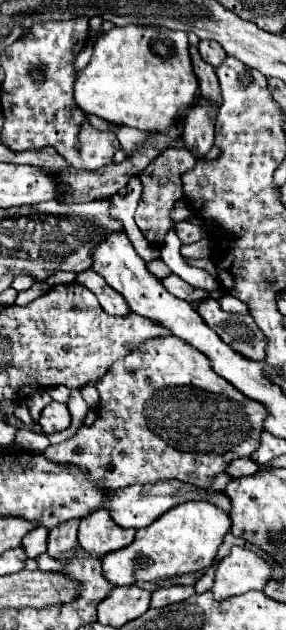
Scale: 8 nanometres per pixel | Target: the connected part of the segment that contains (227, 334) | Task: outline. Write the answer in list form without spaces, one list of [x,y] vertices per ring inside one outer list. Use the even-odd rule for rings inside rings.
[[[214,298],[200,302],[196,312],[204,322],[234,350],[246,354],[246,358],[262,362],[266,356],[266,336],[258,330],[252,316],[246,314],[226,314]]]

